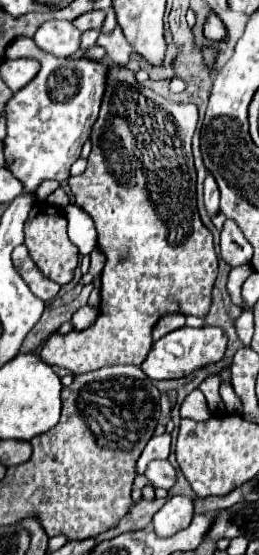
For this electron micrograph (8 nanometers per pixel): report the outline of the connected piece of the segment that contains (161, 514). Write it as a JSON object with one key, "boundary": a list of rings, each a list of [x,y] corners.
{"boundary":[[[183,495],[169,497],[167,503],[155,513],[153,529],[159,537],[171,537],[179,529],[185,529],[193,519],[193,501]]]}

